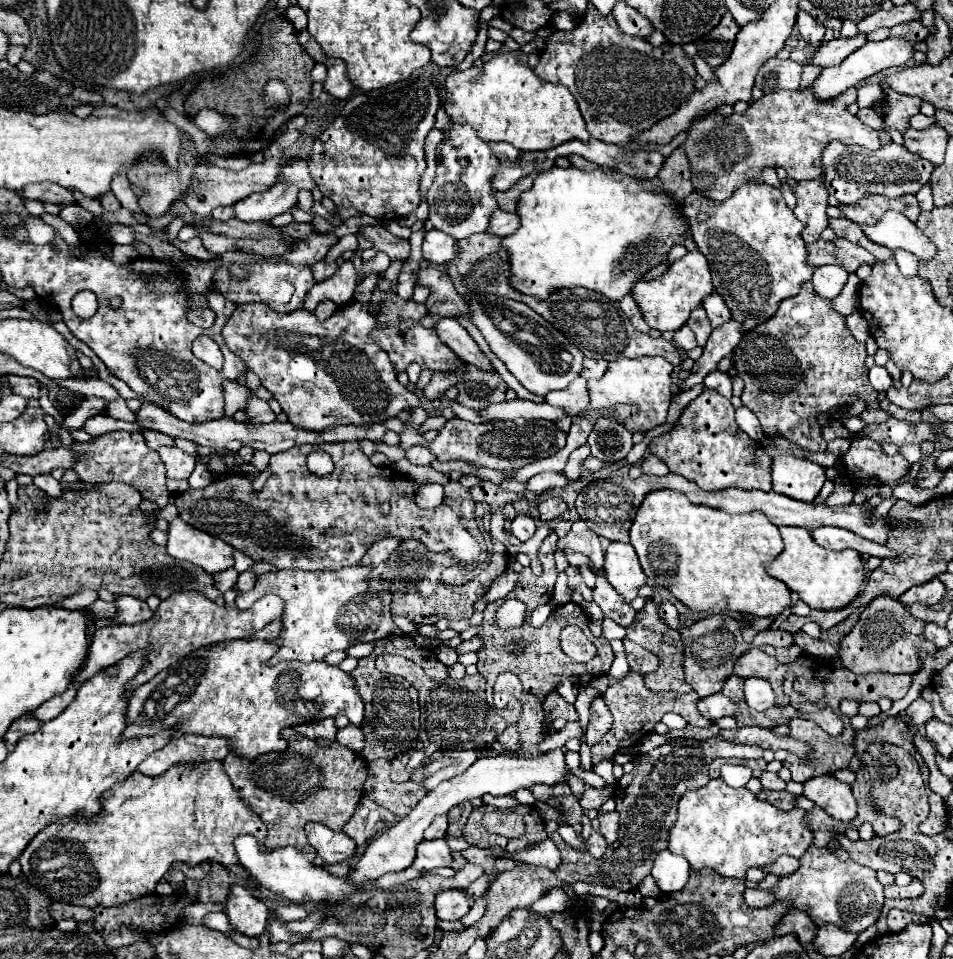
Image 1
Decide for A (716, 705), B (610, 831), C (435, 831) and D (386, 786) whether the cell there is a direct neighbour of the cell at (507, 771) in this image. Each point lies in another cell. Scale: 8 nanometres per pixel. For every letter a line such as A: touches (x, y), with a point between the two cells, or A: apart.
A: apart
B: apart
C: touches (431, 823)
D: touches (415, 805)

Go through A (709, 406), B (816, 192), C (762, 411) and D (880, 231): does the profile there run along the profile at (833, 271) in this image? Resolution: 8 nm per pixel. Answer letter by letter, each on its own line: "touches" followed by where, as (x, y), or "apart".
A: apart
B: apart
C: touches (816, 292)
D: apart

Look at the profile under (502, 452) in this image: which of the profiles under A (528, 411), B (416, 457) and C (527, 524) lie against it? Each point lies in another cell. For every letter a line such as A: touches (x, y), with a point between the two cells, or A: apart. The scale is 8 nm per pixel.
A: touches (526, 419)
B: touches (423, 446)
C: apart

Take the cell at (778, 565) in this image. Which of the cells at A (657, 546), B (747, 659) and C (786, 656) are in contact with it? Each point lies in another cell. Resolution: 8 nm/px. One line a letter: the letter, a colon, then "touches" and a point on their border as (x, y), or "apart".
A: touches (774, 558)
B: apart
C: apart

